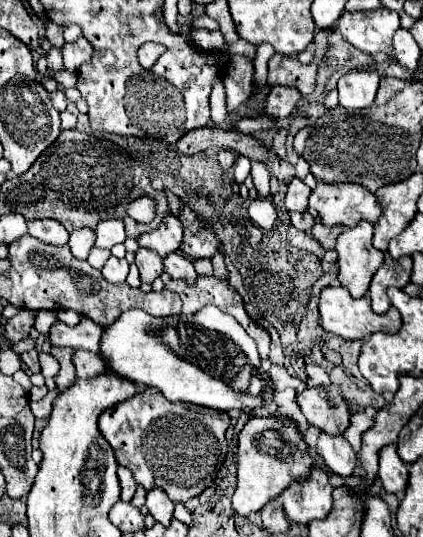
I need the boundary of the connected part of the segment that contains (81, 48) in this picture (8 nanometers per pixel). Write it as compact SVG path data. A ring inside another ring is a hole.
M79 37L79 39L73 41L73 43L65 43L63 49L61 49L65 69L77 71L77 69L83 65L83 61L89 59L91 51L93 51L93 47L91 47L91 43L89 43L85 37Z

